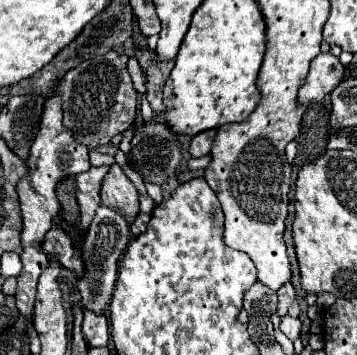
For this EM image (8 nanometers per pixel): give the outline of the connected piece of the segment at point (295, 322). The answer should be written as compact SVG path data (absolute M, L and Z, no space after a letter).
M284 315L280 319L280 331L288 337L288 339L296 339L300 335L300 319L298 317L290 317L290 315Z

